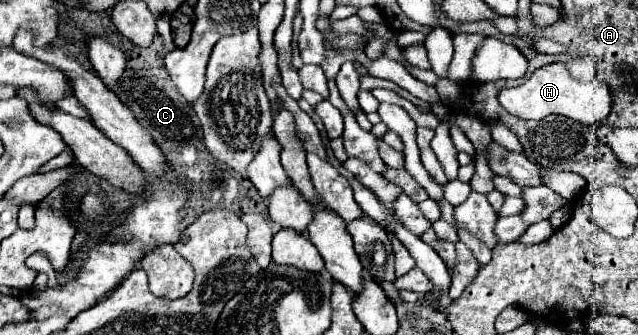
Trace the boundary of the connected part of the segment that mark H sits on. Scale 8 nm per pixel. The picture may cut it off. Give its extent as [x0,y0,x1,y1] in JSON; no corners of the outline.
[498,64,612,126]

